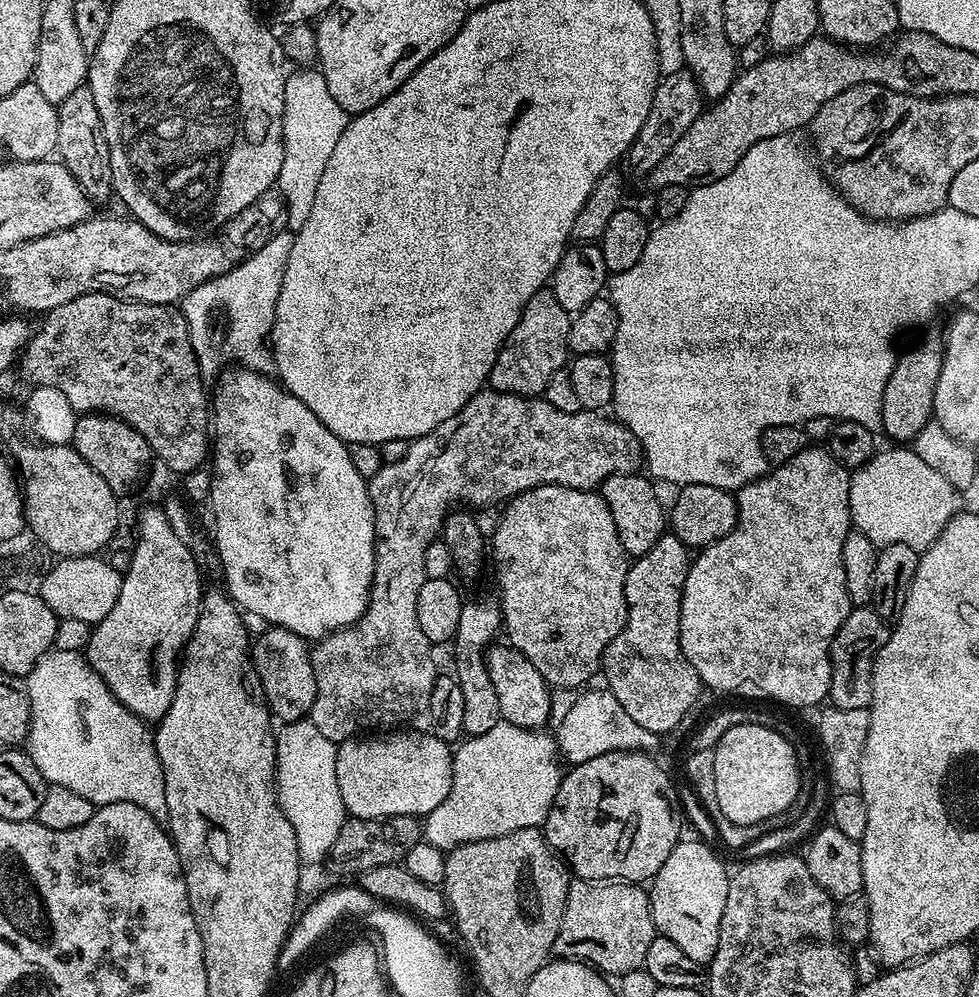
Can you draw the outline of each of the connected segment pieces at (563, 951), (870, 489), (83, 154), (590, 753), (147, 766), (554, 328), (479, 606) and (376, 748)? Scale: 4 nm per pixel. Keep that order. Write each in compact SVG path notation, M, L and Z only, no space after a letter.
M573 879L568 885L562 926L552 947L557 957L581 960L612 978L644 967L646 950L658 935L652 917L652 901L636 882L593 882Z
M888 446L885 450L877 451L876 455L871 456L866 463L860 468L855 469L851 473L852 481L850 482L850 514L852 515L852 526L855 531L866 534L866 538L870 538L870 542L874 542L880 548L890 546L894 542L902 542L902 546L910 546L917 550L929 548L933 542L938 538L938 534L942 534L942 530L948 523L951 522L952 517L956 515L958 509L961 507L960 496L961 493L949 482L946 478L942 478L942 474L938 474L938 470L934 466L930 466L924 461L919 454L919 451L913 450L908 446Z
M87 86L74 90L66 102L58 105L58 142L56 143L56 152L59 159L74 174L78 186L88 195L89 200L99 202L109 195L113 195L112 187L112 167L110 166L110 146L106 142L106 134L102 130L102 118L98 118L98 105L94 102L94 94Z
M599 686L593 692L584 690L580 696L564 712L560 725L554 731L554 739L561 757L569 765L581 764L590 758L598 758L598 754L610 754L611 752L647 752L655 753L661 737L657 733L646 730L646 726L638 726L626 710L622 710L622 702L614 698L607 687Z
M50 650L32 667L26 677L28 701L30 702L30 726L26 751L38 766L42 778L49 785L66 786L82 798L90 798L94 805L130 802L142 806L150 818L167 821L166 790L156 742L149 725L140 720L102 682L102 678L88 665L79 652Z
M550 290L536 292L534 298L526 302L518 318L518 326L510 330L506 342L500 347L498 358L488 375L491 391L539 397L550 378L554 378L554 374L569 363L568 335L571 325L570 314L562 310L558 298L554 298Z
M469 599L465 603L462 618L458 618L458 630L454 637L454 645L456 644L454 675L458 686L462 686L462 722L464 723L464 732L468 736L486 734L486 730L490 730L495 724L501 723L498 694L494 694L494 685L490 682L490 674L486 670L486 662L484 661L484 653L499 637L496 635L501 635L501 632L500 605L495 599Z
M388 730L383 734L368 734L363 738L343 740L337 747L336 764L338 790L341 791L342 802L345 804L345 810L349 817L357 816L363 820L385 820L391 816L415 816L417 818L423 818L434 810L434 806L442 806L442 798L446 798L446 794L450 794L453 749L450 747L449 741L439 740L439 738L433 736L431 731L428 730L424 730L424 732L404 731L408 730Z

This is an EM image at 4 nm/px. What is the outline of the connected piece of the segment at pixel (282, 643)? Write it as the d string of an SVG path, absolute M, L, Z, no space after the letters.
M268 626L263 630L265 632L257 640L255 637L250 655L252 669L264 691L264 700L277 721L303 720L311 713L316 697L316 679L309 641L285 628Z

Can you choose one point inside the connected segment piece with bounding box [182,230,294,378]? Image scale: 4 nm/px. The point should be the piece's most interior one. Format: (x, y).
(248, 294)

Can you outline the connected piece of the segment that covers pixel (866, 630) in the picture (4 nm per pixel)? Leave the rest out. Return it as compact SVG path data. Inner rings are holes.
M870 606L853 607L852 612L842 622L838 634L832 643L830 662L831 703L842 710L871 709L872 706L872 667L876 661L876 652L888 641L889 621L884 620Z

